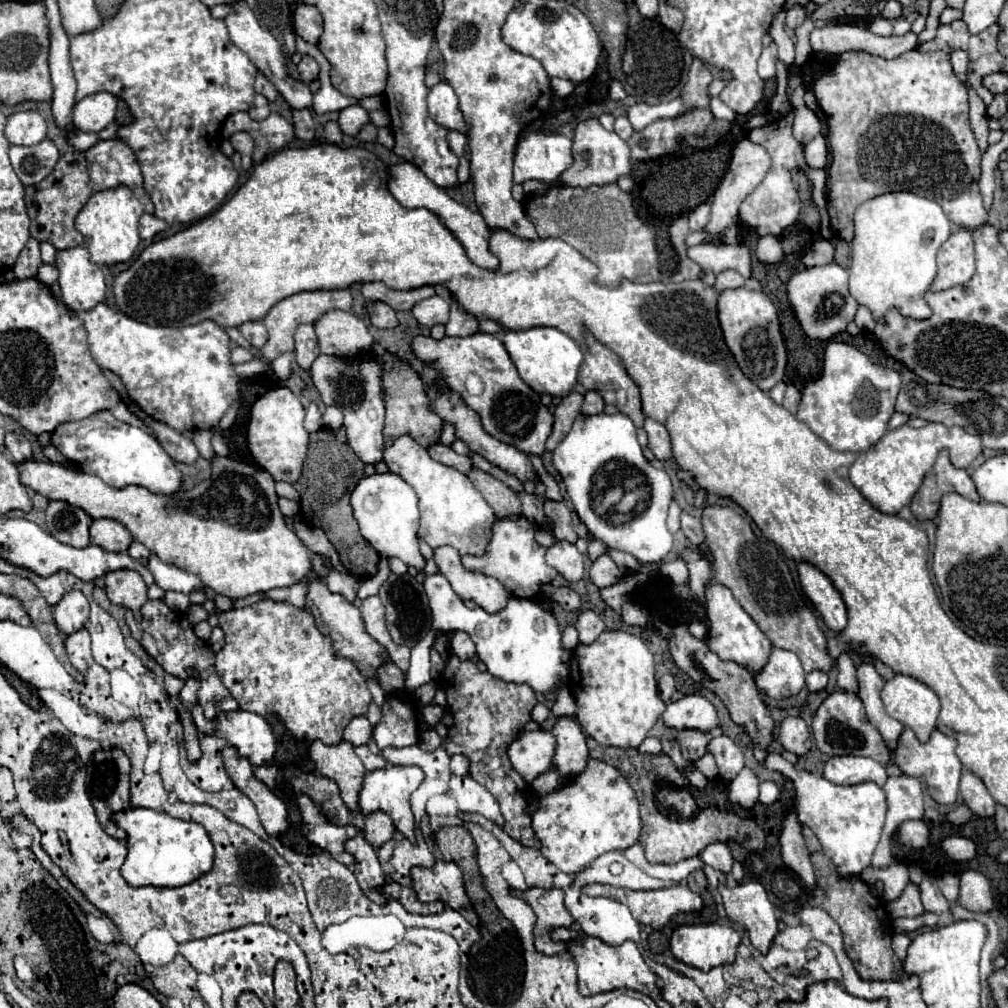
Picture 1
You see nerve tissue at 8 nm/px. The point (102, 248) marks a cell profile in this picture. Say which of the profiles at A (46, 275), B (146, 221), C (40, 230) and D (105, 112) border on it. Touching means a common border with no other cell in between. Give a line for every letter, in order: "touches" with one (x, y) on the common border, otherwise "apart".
A: apart
B: touches (138, 227)
C: touches (77, 215)
D: apart

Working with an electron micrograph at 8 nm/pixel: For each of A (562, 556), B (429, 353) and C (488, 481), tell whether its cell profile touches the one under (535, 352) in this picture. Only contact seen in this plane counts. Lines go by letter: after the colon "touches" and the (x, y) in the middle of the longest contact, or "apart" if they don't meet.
A: apart
B: touches (516, 368)
C: apart

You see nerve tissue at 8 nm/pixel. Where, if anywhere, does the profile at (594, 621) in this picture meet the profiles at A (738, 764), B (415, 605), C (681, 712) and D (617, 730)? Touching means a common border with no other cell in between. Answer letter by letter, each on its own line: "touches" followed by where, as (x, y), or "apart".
A: apart
B: apart
C: apart
D: touches (593, 641)

